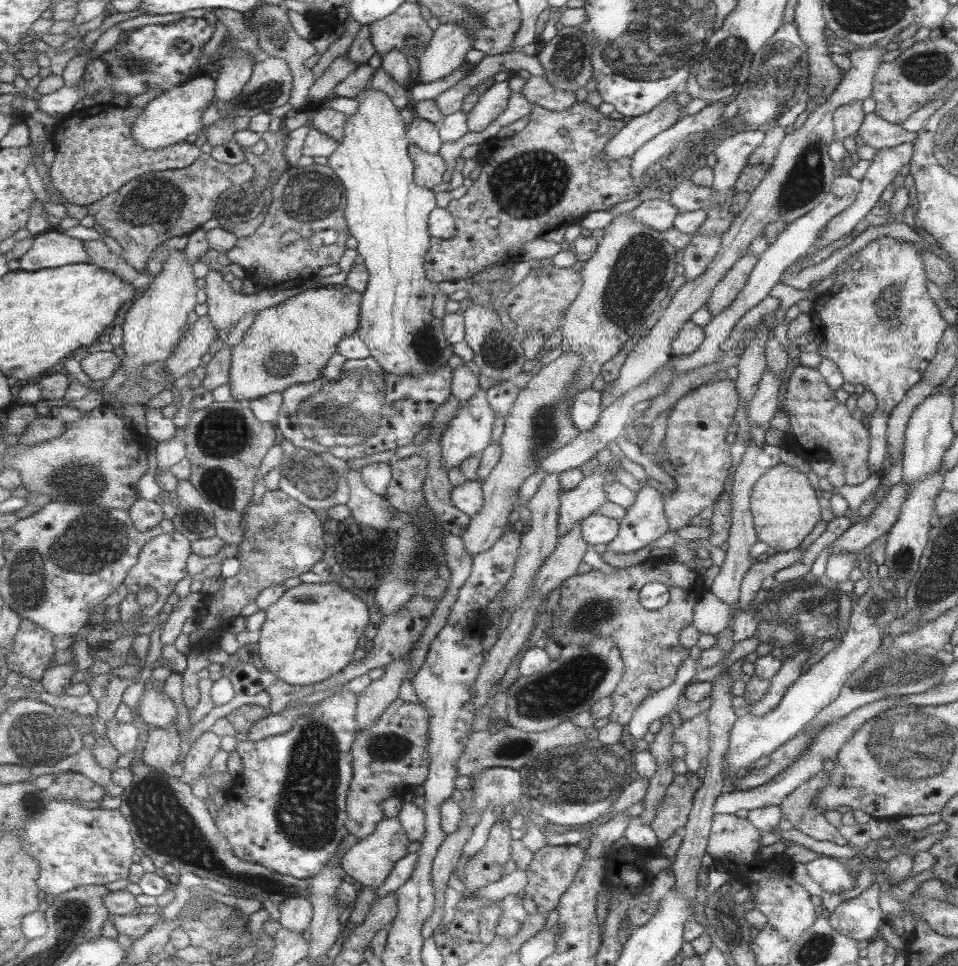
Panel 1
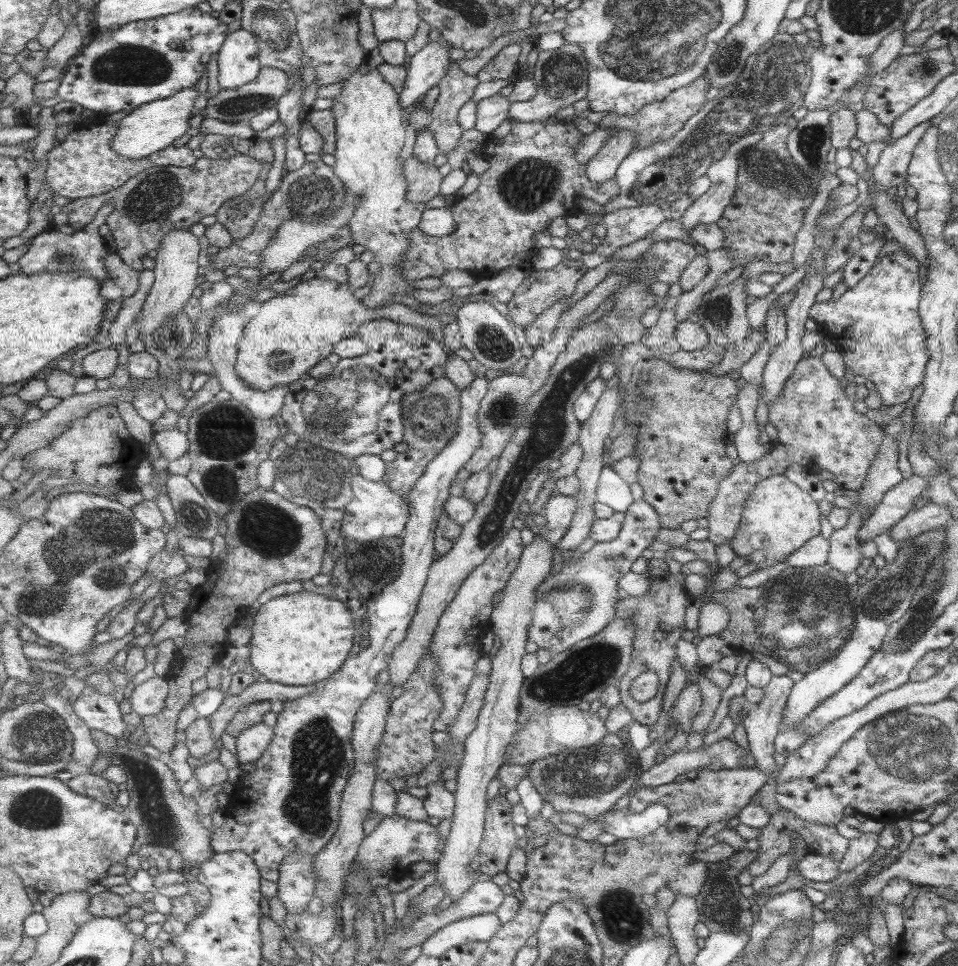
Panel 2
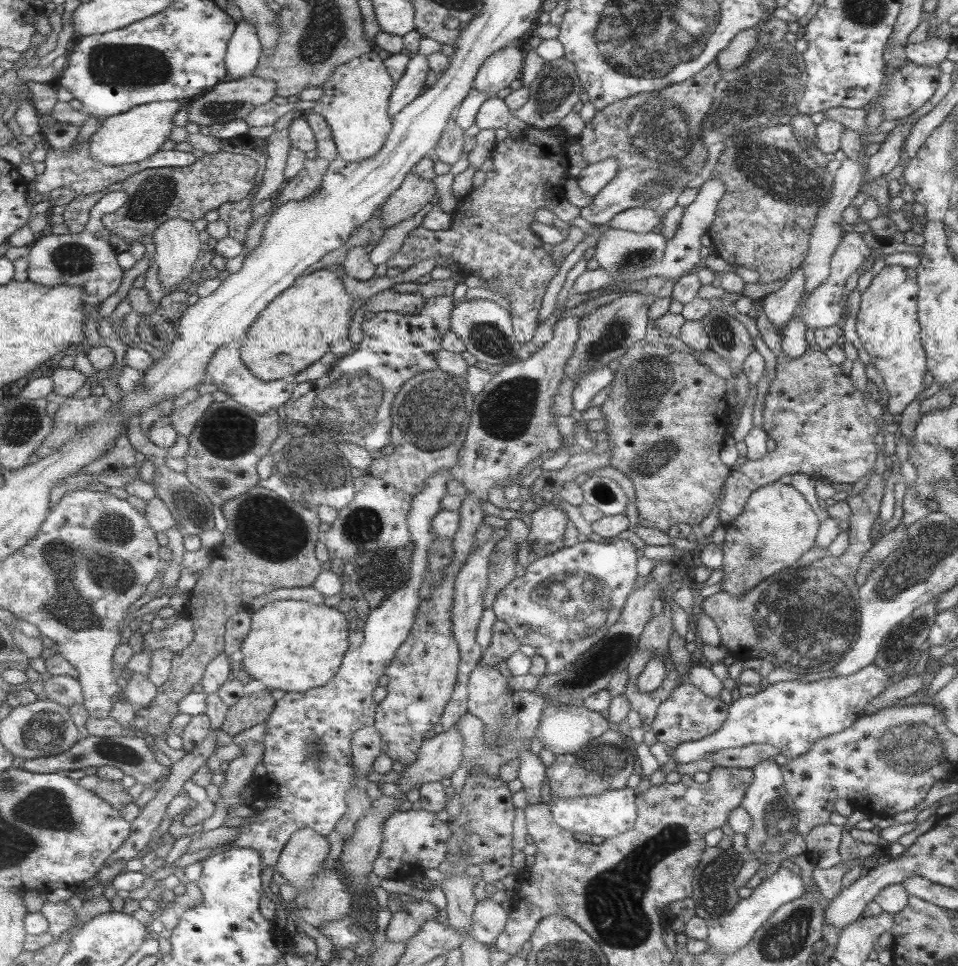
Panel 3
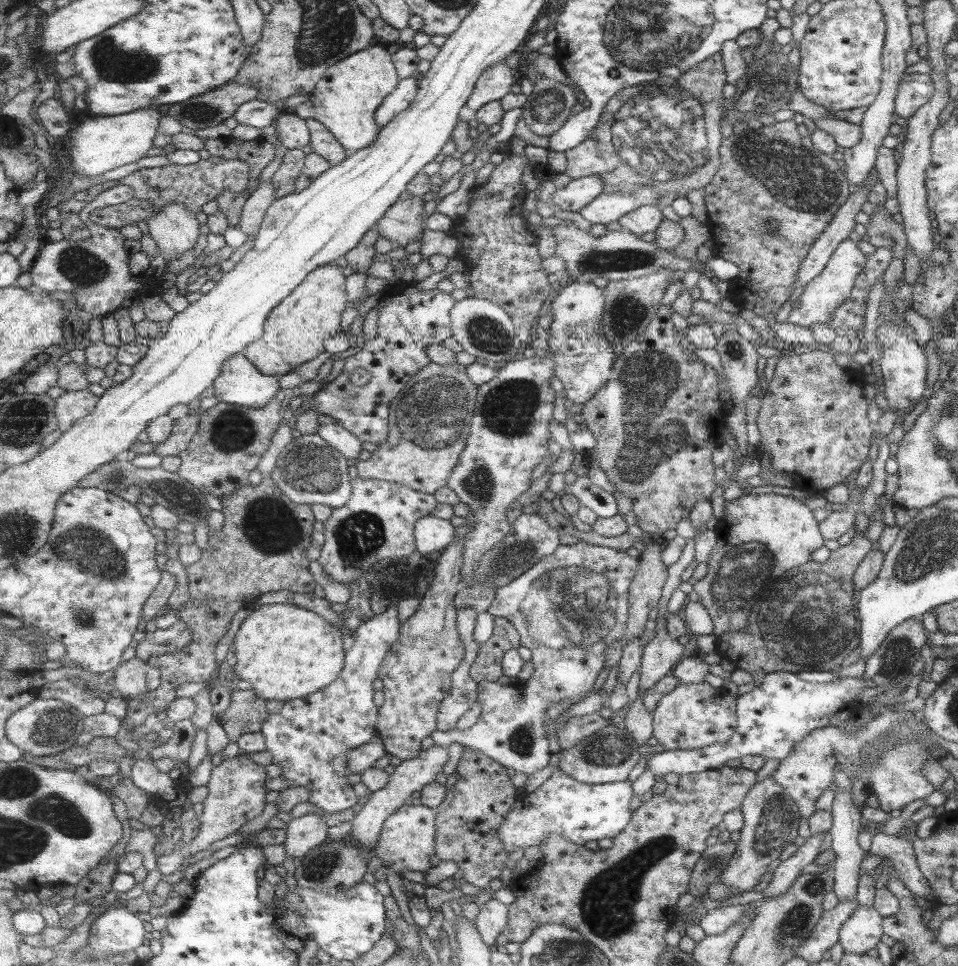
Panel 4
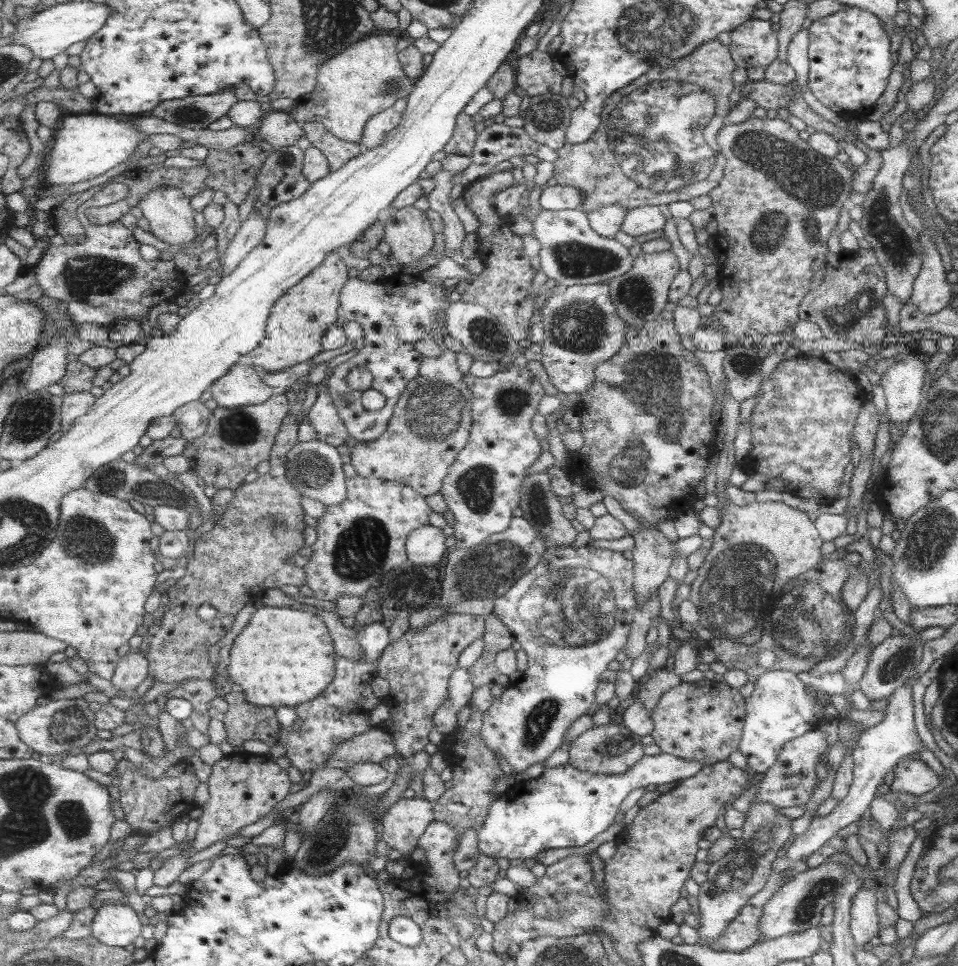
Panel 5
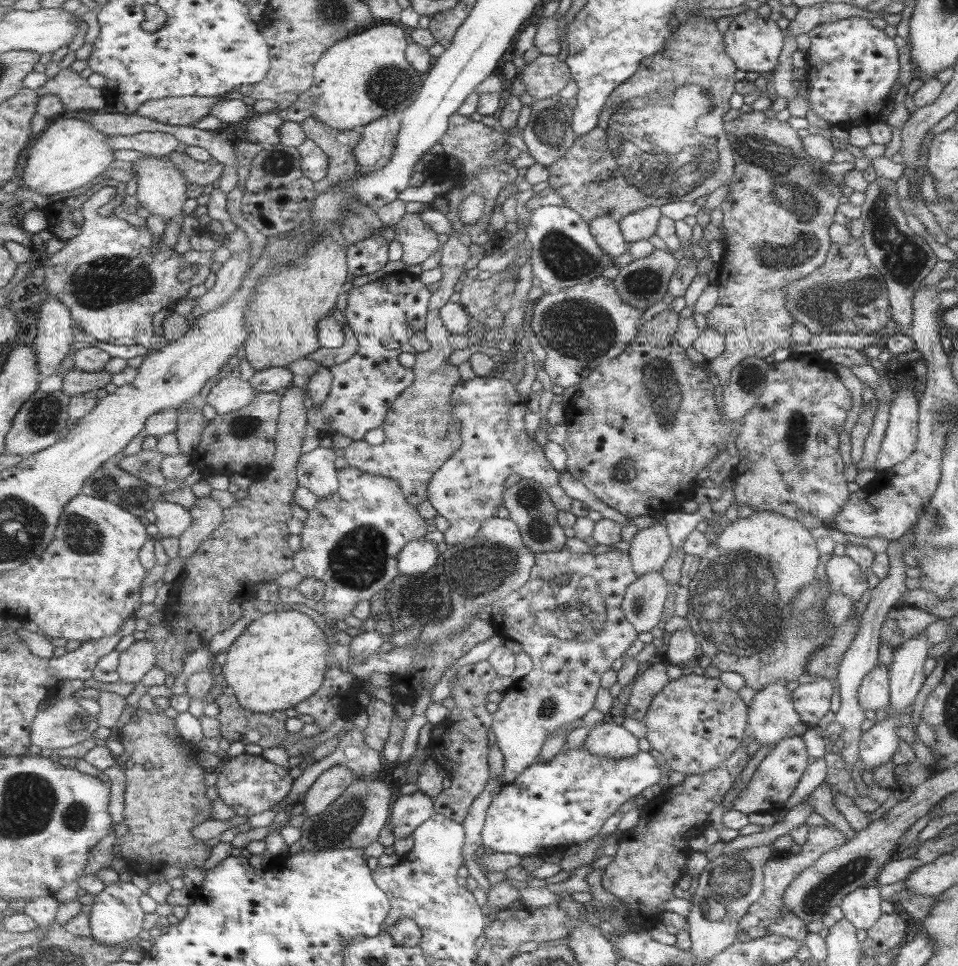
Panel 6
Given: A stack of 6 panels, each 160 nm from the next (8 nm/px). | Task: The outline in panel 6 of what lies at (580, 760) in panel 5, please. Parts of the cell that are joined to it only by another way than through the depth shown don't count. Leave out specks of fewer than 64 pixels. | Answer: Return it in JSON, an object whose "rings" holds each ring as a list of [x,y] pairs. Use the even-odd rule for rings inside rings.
{"rings":[[[606,721],[595,726],[584,742],[589,752],[610,759],[621,760],[639,752],[639,740],[629,729]]]}

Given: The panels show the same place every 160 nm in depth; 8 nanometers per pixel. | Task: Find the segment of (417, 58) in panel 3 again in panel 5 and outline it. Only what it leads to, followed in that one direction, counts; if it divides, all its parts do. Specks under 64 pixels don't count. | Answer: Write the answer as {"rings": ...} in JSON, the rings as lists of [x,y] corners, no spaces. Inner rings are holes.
{"rings":[[[402,98],[389,110],[381,112],[381,114],[378,114],[369,120],[364,135],[362,136],[361,144],[364,149],[381,147],[388,139],[389,133],[400,126],[407,107],[408,98]]]}

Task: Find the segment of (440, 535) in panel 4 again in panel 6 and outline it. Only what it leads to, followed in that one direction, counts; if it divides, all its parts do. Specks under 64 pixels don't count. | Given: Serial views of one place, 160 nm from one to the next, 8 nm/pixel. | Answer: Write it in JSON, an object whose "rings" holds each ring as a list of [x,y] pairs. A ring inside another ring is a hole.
{"rings":[[[425,538],[406,544],[398,556],[400,574],[411,576],[429,572],[442,559],[435,545]]]}

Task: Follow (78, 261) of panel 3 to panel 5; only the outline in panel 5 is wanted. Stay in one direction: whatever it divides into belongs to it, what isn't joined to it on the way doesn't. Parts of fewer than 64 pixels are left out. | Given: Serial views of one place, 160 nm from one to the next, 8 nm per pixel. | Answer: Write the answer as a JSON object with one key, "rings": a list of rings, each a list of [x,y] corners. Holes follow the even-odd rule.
{"rings":[[[117,182],[105,183],[101,188],[77,208],[77,220],[86,232],[85,241],[82,244],[51,246],[42,255],[39,264],[31,269],[44,292],[66,304],[75,323],[95,322],[108,331],[119,320],[126,318],[145,326],[145,320],[138,320],[159,304],[157,292],[165,292],[165,288],[183,290],[183,286],[173,286],[181,278],[172,260],[144,260],[141,244],[135,240],[133,230],[125,224],[97,225],[89,220],[86,213],[90,208],[107,208],[124,199],[129,191],[127,185]]]}

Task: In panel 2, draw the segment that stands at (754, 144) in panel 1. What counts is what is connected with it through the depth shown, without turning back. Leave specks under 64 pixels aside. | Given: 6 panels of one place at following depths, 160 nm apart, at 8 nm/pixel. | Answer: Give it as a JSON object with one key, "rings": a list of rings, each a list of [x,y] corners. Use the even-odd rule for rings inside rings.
{"rings":[[[751,133],[737,138],[737,140],[730,143],[729,147],[723,150],[724,157],[722,159],[706,168],[705,172],[712,181],[711,190],[695,201],[695,204],[687,210],[687,213],[681,219],[683,227],[689,231],[689,234],[700,225],[715,226],[721,220],[723,214],[725,214],[727,204],[729,204],[736,191],[736,174],[740,161],[740,152],[745,148],[749,148],[749,145],[755,144],[761,137],[761,133]]]}

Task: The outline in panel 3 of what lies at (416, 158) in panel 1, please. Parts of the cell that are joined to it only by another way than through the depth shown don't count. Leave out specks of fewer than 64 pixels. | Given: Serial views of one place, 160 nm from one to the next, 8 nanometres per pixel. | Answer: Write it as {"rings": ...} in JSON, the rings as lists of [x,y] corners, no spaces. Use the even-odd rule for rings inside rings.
{"rings":[[[412,172],[401,189],[383,207],[383,223],[389,229],[416,216],[425,206],[435,202],[437,188],[432,181],[425,181]]]}

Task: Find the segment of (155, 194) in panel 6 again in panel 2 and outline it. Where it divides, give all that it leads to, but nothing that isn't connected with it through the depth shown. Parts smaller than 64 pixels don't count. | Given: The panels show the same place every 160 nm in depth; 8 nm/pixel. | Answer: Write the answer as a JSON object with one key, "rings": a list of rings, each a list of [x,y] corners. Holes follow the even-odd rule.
{"rings":[[[171,230],[165,236],[165,240],[160,243],[157,251],[154,267],[156,281],[149,297],[145,300],[145,307],[137,318],[141,328],[138,339],[143,344],[154,339],[157,329],[160,329],[167,319],[183,312],[187,300],[193,297],[193,290],[199,286],[197,284],[199,270],[201,270],[199,266],[203,263],[204,252],[201,248],[201,242],[193,232],[187,230]]]}

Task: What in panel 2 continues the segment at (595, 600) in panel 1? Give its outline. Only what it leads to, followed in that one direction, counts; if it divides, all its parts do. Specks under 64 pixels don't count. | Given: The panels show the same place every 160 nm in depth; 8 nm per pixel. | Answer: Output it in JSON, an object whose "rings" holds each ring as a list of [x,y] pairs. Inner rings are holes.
{"rings":[[[646,571],[645,575],[650,578],[652,587],[649,597],[629,597],[624,595],[618,604],[618,616],[633,621],[637,628],[635,631],[635,643],[633,643],[633,663],[627,675],[621,680],[617,686],[622,695],[622,704],[625,704],[633,718],[640,725],[657,726],[657,722],[661,719],[663,713],[663,702],[665,694],[668,690],[668,685],[671,680],[673,672],[673,664],[678,659],[678,643],[683,637],[683,633],[687,631],[685,628],[685,614],[687,614],[687,606],[691,604],[691,596],[687,596],[685,591],[685,580],[683,574],[671,575],[663,581],[657,581],[652,578],[652,575]],[[645,672],[657,672],[659,680],[661,680],[661,687],[659,694],[653,700],[645,703],[639,703],[633,696],[631,696],[631,686],[635,678],[645,674]]]}

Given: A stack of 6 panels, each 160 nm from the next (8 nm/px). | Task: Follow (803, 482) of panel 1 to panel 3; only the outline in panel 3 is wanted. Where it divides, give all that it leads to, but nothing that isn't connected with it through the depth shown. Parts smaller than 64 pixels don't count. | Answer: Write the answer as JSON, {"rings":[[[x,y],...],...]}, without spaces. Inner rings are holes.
{"rings":[[[778,480],[759,487],[748,496],[744,510],[731,522],[723,525],[724,561],[721,590],[729,596],[741,596],[751,591],[762,580],[775,575],[777,571],[795,565],[804,552],[813,552],[817,548],[817,531],[820,530],[822,518],[819,518],[809,500],[790,484],[782,484]]]}

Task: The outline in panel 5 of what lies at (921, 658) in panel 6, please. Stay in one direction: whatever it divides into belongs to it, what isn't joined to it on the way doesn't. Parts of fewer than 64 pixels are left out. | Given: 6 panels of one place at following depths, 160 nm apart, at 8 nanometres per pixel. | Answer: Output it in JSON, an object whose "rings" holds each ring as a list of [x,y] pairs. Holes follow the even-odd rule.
{"rings":[[[904,683],[889,696],[884,714],[883,720],[878,725],[867,727],[860,732],[855,748],[851,751],[852,782],[847,794],[837,802],[829,814],[818,816],[815,812],[812,813],[808,829],[801,835],[793,837],[785,846],[788,860],[799,860],[802,856],[808,857],[828,837],[839,835],[847,825],[857,822],[873,800],[875,792],[877,792],[876,788],[881,785],[885,774],[892,772],[904,757],[917,753],[921,746],[924,746],[913,725],[913,702],[910,686],[905,686]]]}

